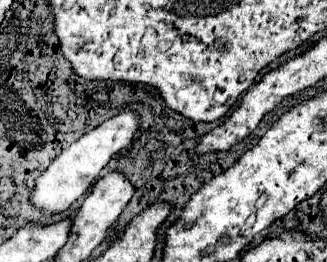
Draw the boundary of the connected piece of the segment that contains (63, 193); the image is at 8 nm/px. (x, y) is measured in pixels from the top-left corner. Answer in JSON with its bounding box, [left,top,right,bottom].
[30,112,140,216]

